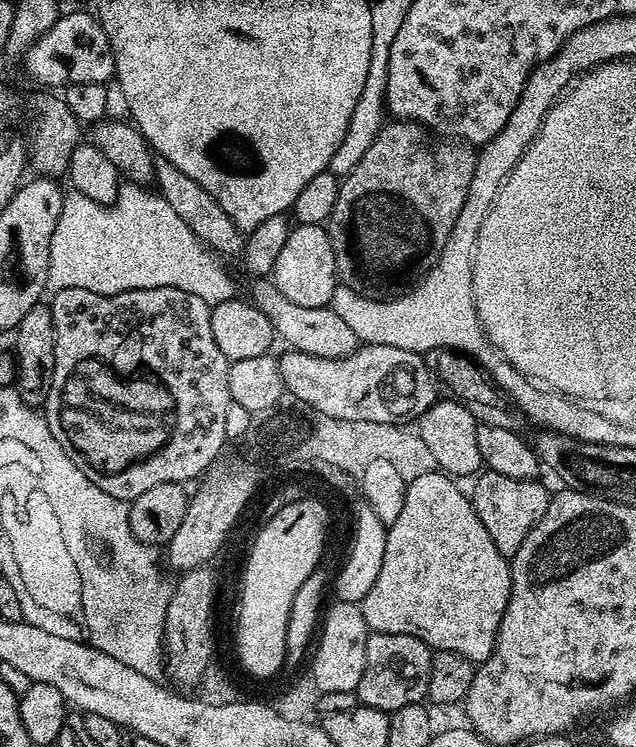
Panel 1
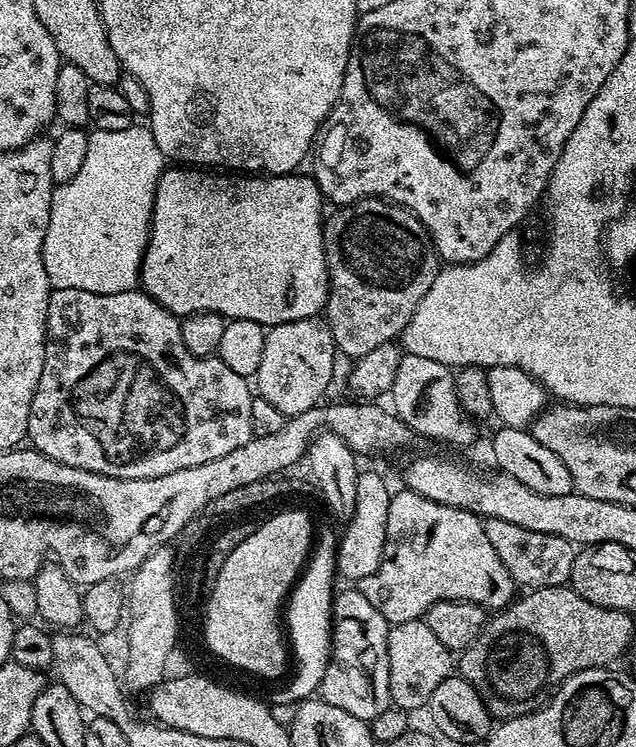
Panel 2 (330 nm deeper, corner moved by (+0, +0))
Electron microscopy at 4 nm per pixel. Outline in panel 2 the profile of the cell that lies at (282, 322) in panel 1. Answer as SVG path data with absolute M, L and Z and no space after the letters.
M403 355L398 374L394 374L391 400L391 411L395 412L417 437L426 436L430 440L441 440L444 444L472 444L476 440L477 425L458 402L456 378L449 365L434 362L434 358Z

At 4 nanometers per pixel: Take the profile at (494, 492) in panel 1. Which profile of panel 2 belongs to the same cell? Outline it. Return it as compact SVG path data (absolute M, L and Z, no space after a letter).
M502 518L485 519L484 529L490 546L494 546L494 554L502 558L502 566L510 570L510 578L521 589L558 588L571 581L572 567L578 552L566 538L554 534L538 534L538 530L526 530L526 526L502 522Z

